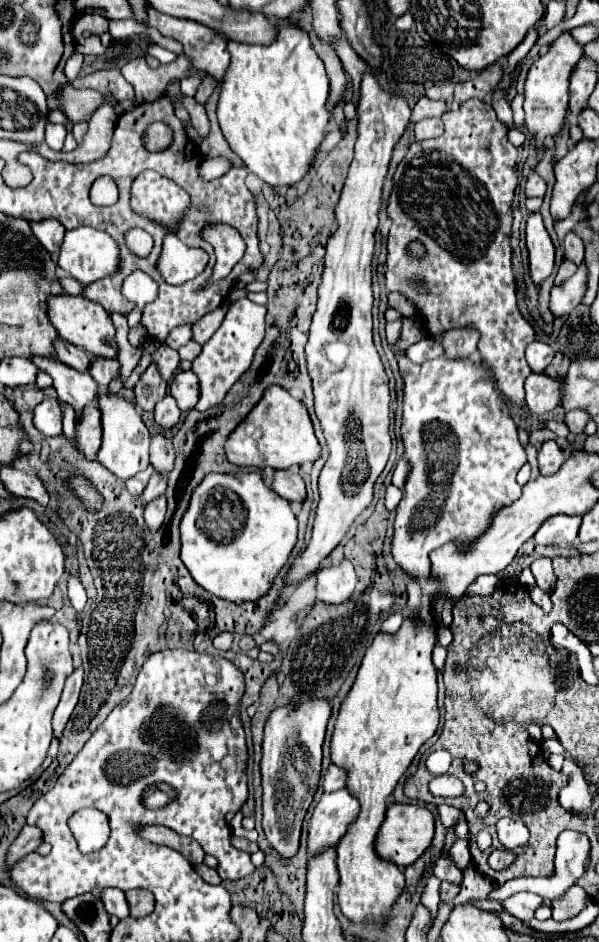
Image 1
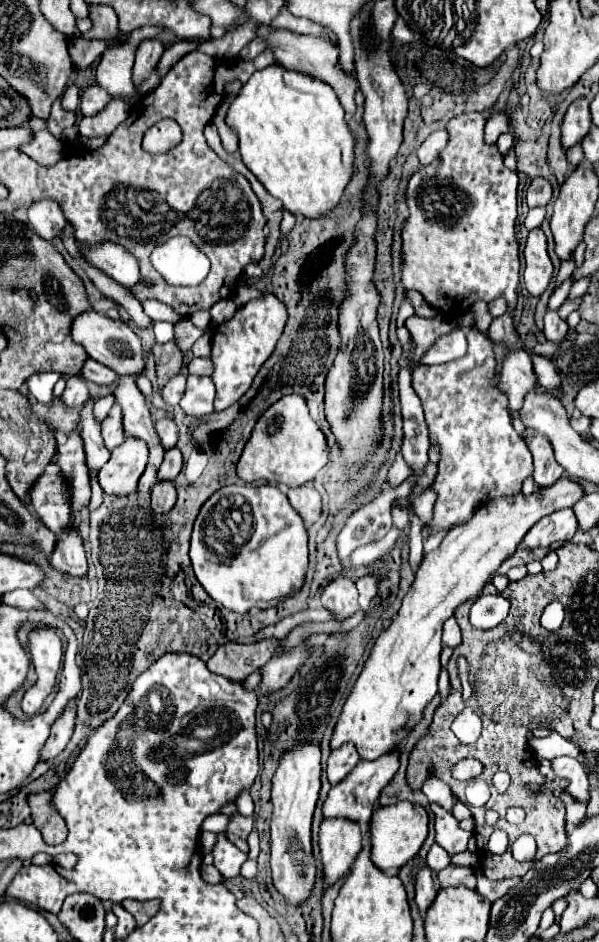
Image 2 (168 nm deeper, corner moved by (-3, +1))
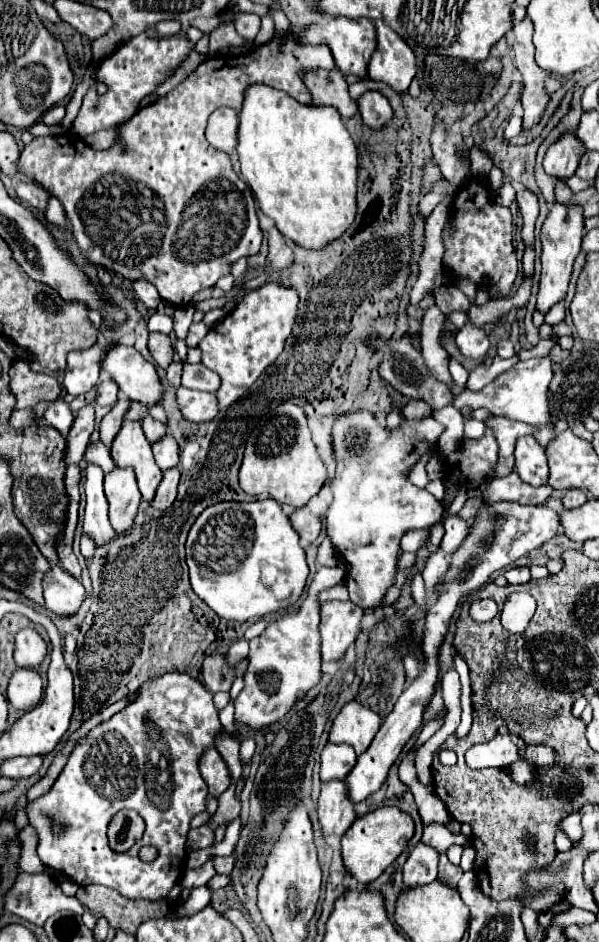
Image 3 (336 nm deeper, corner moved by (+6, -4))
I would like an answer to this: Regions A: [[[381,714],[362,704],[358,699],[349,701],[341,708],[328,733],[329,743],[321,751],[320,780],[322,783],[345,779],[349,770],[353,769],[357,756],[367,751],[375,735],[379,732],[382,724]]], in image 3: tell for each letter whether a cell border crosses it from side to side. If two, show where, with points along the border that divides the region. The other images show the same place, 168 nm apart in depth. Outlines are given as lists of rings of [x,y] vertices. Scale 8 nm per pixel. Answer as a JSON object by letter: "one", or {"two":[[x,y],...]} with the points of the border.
{"A":{"two":[[329,743],[346,743],[357,755]]}}

